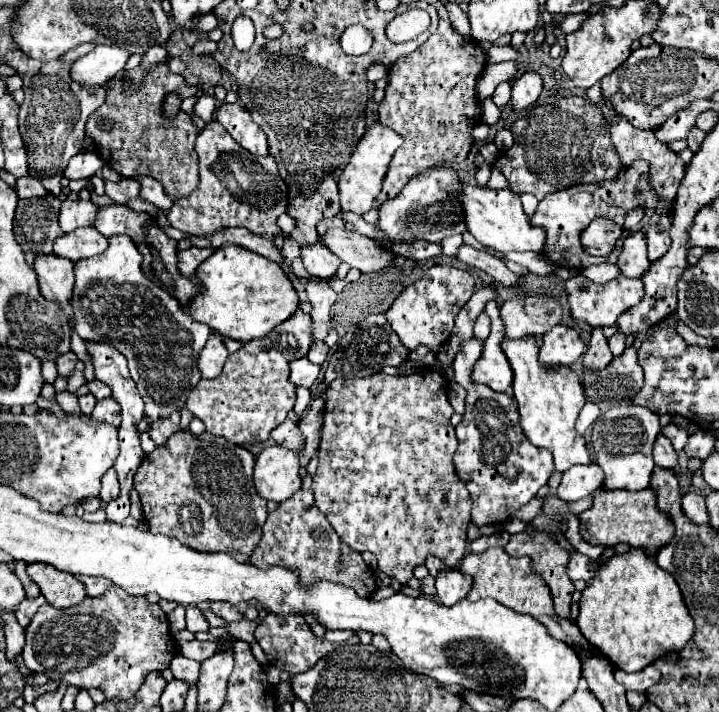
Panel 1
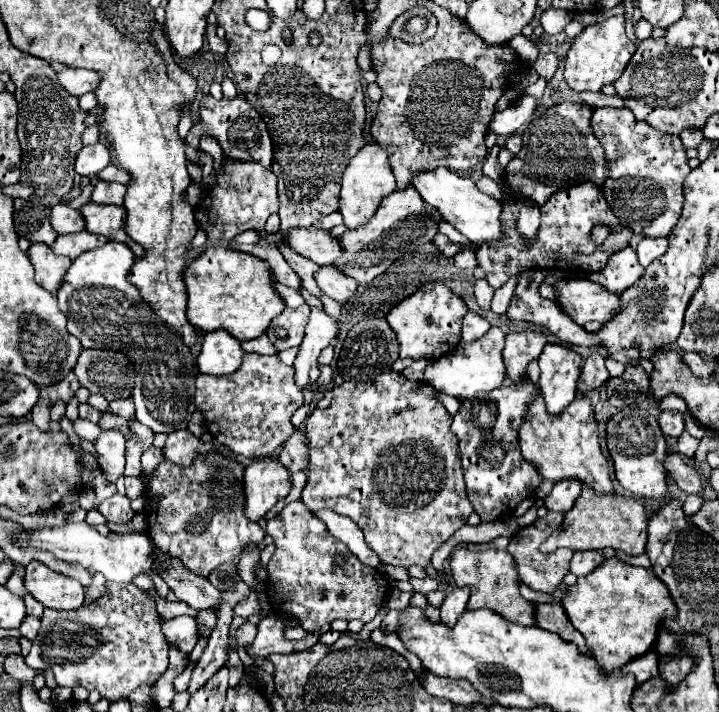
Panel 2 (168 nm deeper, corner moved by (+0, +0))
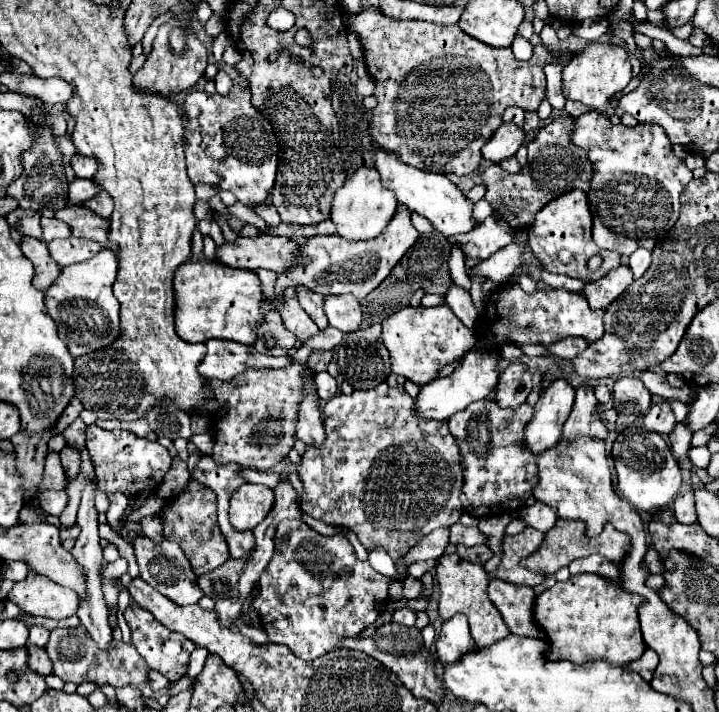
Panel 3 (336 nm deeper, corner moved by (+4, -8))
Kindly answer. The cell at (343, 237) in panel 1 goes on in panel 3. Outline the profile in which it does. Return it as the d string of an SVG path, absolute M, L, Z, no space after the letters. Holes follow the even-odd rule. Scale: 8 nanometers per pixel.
M237 237L233 243L225 241L217 247L217 261L237 269L271 269L275 273L285 271L295 263L297 243L287 237Z

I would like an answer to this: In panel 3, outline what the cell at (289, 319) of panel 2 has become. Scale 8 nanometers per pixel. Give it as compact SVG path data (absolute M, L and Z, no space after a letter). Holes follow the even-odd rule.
M277 311L265 313L265 321L257 329L255 349L265 355L281 357L287 355L287 351L295 345L295 335L283 327L283 319Z

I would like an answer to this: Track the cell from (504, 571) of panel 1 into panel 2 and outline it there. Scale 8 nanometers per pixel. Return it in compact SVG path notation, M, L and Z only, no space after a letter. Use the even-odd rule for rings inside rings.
M467 547L457 549L451 555L451 577L455 585L463 587L469 585L471 597L467 607L469 609L479 609L479 607L491 607L493 611L499 611L505 619L519 623L519 625L535 625L535 603L523 599L519 593L519 571L515 567L515 559L507 555L507 551L499 549L487 549L487 551L471 551Z

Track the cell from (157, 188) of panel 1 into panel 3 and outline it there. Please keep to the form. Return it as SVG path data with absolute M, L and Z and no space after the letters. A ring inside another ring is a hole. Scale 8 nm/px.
M73 179L69 183L69 195L67 195L67 205L77 205L77 203L85 203L87 199L91 199L93 195L97 195L99 187L95 187L91 183L91 179Z

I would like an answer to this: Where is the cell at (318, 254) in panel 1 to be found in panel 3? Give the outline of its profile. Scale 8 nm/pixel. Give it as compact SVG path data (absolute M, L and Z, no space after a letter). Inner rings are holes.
M337 295L325 299L325 315L331 327L337 327L343 333L357 331L363 321L361 303L351 295Z

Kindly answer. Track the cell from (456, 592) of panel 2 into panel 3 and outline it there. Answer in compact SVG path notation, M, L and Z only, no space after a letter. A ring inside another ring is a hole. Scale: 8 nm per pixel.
M455 615L455 619L443 623L443 629L437 639L437 657L443 663L443 667L447 667L449 663L457 663L459 659L463 659L465 653L473 651L475 647L477 645L469 633L467 619Z

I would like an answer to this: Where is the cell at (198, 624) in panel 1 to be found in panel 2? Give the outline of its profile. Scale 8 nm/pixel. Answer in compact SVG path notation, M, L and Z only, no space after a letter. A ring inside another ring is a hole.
M183 615L183 617L175 617L169 621L163 621L163 633L167 635L167 643L177 645L181 651L191 653L191 649L195 647L197 639L199 639L199 627L197 627L197 619Z

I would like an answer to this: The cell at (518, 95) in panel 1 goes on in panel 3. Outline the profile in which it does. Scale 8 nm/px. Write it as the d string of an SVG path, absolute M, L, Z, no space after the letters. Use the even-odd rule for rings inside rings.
M503 123L495 135L481 147L481 155L487 161L501 163L509 157L515 157L517 149L523 145L525 133L515 123Z

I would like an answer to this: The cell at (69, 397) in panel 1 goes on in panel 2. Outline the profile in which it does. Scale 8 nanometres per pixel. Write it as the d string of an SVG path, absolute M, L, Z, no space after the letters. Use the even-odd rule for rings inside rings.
M77 419L77 421L73 423L73 427L75 427L75 433L77 433L79 437L95 443L95 435L99 433L99 425L97 425L97 423L91 423L91 421L85 421L85 419Z

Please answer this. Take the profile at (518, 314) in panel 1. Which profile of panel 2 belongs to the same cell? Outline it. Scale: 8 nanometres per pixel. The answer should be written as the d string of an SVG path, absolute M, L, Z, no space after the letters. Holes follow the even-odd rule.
M511 329L505 339L503 359L507 367L507 377L517 383L527 369L531 359L537 359L547 343L547 335L539 329Z

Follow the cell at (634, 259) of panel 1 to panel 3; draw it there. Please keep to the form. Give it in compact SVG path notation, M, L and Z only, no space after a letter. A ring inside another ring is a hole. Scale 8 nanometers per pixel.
M617 267L609 271L603 279L587 283L587 295L591 309L605 309L611 301L615 301L629 285L633 283L633 275L629 267Z

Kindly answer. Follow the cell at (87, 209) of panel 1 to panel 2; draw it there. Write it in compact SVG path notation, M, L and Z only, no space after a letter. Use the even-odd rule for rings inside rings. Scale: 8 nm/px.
M55 205L51 211L51 225L53 229L61 233L79 233L85 229L83 213L69 207L69 205Z

